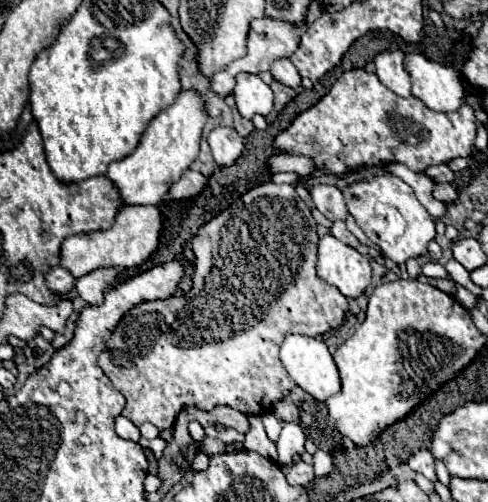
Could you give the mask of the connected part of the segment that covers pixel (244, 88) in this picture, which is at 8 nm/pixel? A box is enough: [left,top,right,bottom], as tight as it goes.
[234,75,272,119]

